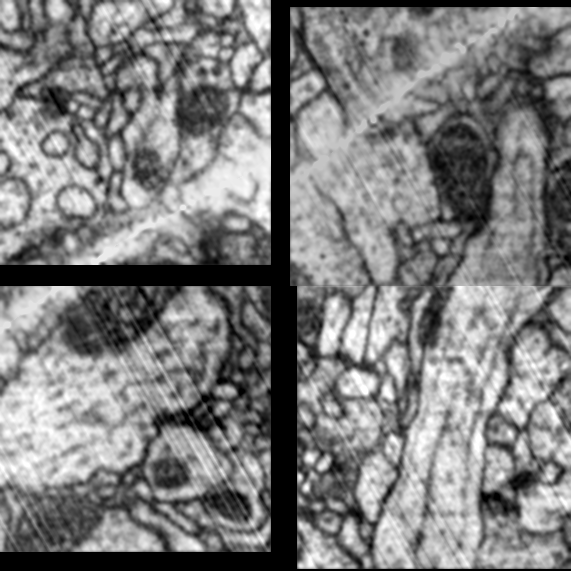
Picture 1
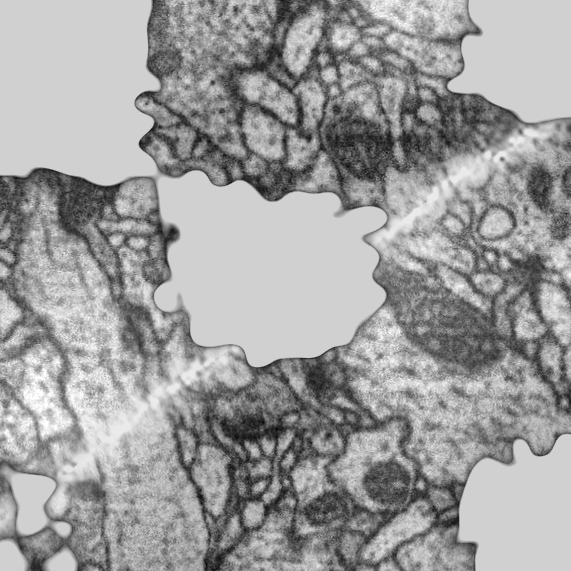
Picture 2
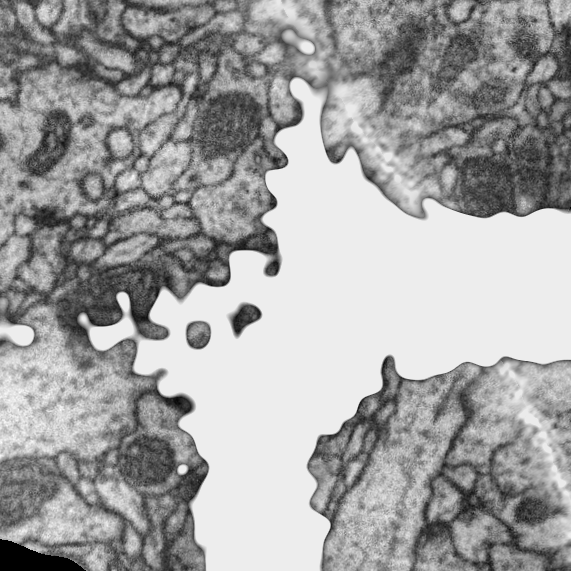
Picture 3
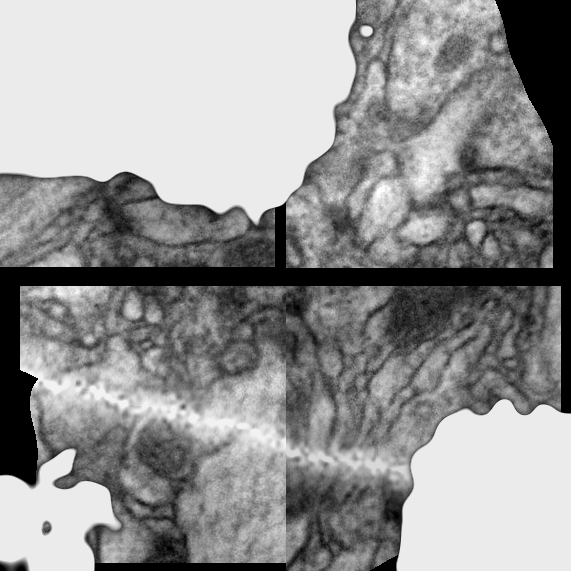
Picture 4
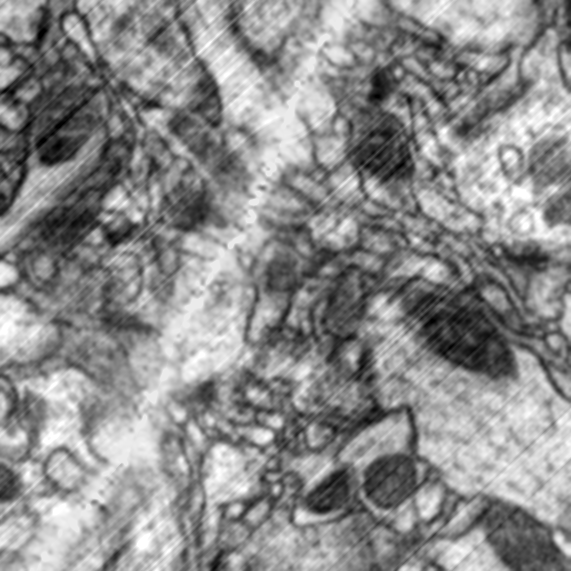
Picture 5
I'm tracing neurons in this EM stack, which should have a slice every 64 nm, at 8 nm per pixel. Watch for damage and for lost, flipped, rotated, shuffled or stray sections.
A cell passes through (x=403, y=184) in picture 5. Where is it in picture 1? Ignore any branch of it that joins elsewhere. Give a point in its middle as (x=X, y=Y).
(x=206, y=100)

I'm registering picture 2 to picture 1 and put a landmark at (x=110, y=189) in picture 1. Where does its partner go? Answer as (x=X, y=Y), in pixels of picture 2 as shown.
(x=461, y=206)

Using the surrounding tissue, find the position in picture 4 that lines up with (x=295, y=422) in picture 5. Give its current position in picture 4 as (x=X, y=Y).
(x=159, y=333)

